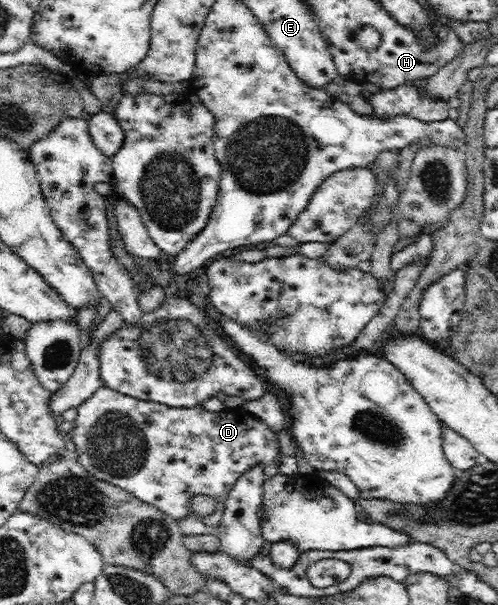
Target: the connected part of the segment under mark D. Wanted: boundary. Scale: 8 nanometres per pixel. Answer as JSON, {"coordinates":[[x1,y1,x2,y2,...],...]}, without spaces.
{"coordinates":[[105,384,77,407,74,423,69,434,76,446,78,462,95,478,121,487,175,520,184,519,186,514,194,512,190,505,192,496,208,494,217,503,215,512,203,519,210,531,215,531,220,524,225,501,240,475,258,463,265,466,276,461,280,453,278,434,270,430,262,418,244,408,210,412,202,404,194,407,170,407,124,395]]}

